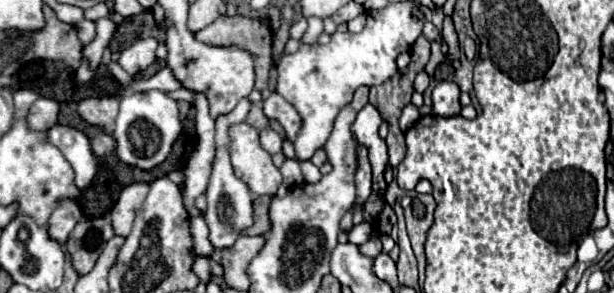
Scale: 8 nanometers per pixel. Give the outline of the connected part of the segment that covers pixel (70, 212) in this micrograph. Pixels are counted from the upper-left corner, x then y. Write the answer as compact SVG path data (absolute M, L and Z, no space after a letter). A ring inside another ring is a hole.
M69 197L59 199L57 207L53 209L53 213L49 217L51 237L55 237L59 243L65 243L79 219L81 219L81 209L79 209L77 201L69 199Z

